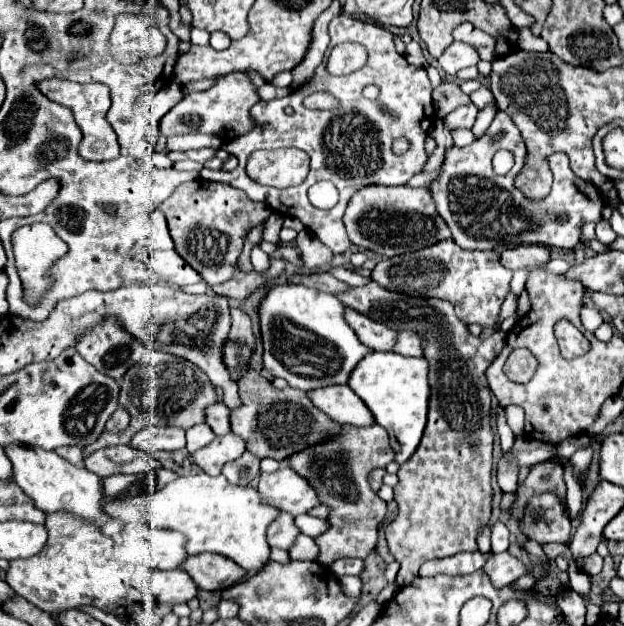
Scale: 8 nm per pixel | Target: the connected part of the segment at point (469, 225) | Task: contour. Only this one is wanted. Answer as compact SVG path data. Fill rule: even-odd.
M502 111L496 113L484 137L476 139L472 145L462 149L452 147L448 151L444 169L440 177L430 185L430 191L438 205L438 211L452 229L454 241L462 249L478 249L478 251L528 245L528 243L558 247L566 251L574 249L580 243L582 225L602 221L604 197L594 183L584 181L572 173L566 153L552 153L548 157L548 163L554 175L552 189L548 197L530 201L514 185L518 173L526 165L526 147L514 121L510 121L510 117ZM500 147L510 149L514 155L515 164L506 175L496 175L492 171L492 155ZM514 189L516 189L516 199L512 199ZM560 215L566 215L568 219L562 223Z

